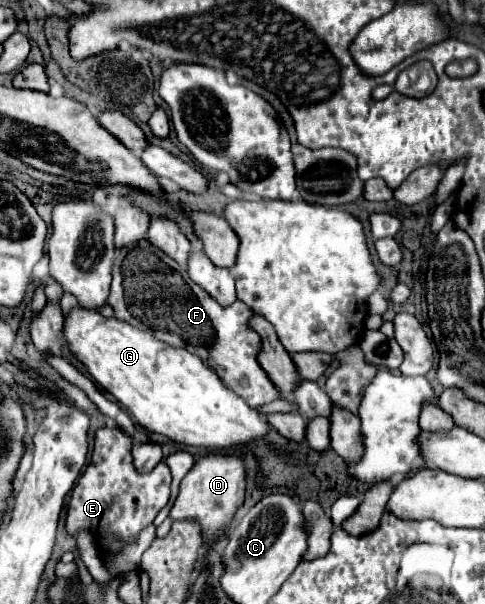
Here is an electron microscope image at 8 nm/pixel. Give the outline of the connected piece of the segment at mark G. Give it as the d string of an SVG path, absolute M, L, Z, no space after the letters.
M81 305L65 315L63 335L69 351L87 367L89 375L151 433L215 451L267 433L267 421L243 399L237 399L197 355L181 347L171 347L125 321L107 319L99 311L89 311Z

